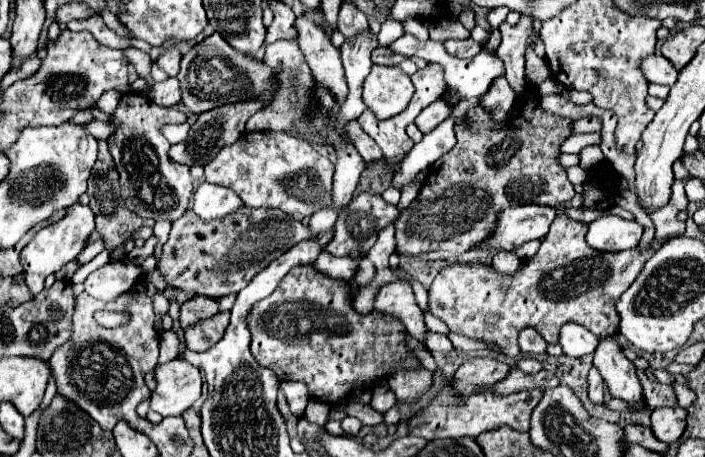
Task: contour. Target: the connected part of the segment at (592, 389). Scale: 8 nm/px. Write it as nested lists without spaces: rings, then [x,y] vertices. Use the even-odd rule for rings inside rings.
[[[592,367],[590,371],[590,377],[588,377],[588,399],[594,403],[594,405],[602,405],[604,403],[604,381],[600,377],[600,373],[596,371],[596,367]]]

